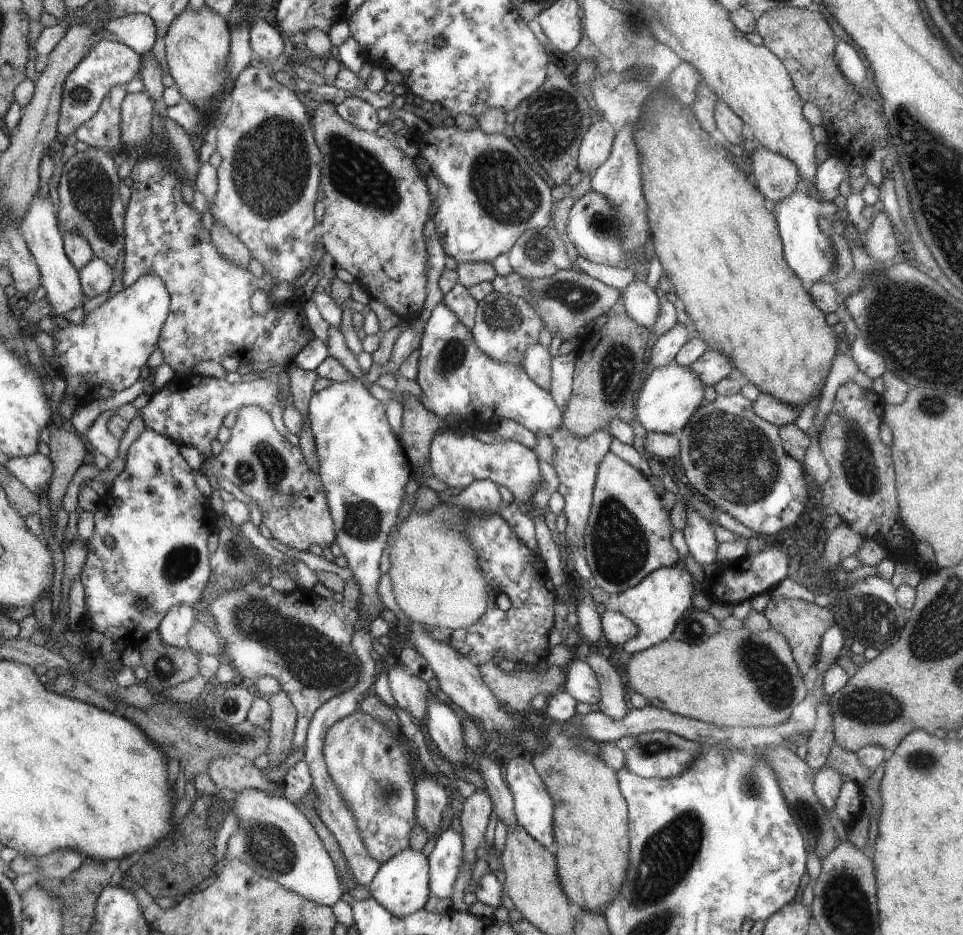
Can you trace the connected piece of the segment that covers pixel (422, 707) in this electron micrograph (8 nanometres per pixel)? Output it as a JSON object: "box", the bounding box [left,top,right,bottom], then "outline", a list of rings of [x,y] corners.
{"box":[387,662,427,725],"outline":[[[399,662],[387,674],[390,694],[396,706],[404,710],[415,725],[426,720],[427,683],[407,670],[400,668]]]}

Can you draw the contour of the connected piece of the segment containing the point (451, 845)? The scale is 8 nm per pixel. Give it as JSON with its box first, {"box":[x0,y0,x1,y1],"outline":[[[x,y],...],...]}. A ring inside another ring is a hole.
{"box":[430,826,462,898],"outline":[[[450,826],[440,832],[435,841],[430,857],[430,891],[437,898],[450,897],[451,885],[453,884],[461,866],[462,857],[462,835]]]}

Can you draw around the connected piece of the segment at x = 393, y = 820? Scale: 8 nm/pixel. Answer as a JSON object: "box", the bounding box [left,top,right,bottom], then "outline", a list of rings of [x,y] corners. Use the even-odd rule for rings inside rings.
{"box":[322,708,417,861],"outline":[[[359,708],[334,722],[325,733],[322,754],[328,775],[352,812],[367,854],[375,860],[386,861],[410,846],[408,834],[417,822],[415,776],[412,774],[410,761],[415,752],[415,746],[401,734],[401,730],[397,735],[392,733],[381,721],[375,720],[375,717],[365,714]]]}

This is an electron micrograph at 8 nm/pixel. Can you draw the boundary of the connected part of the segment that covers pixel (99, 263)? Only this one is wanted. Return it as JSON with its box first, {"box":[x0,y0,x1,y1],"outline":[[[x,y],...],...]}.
{"box":[80,256,115,298],"outline":[[[97,256],[80,270],[80,279],[84,293],[90,298],[109,292],[109,288],[115,284],[113,267]]]}

